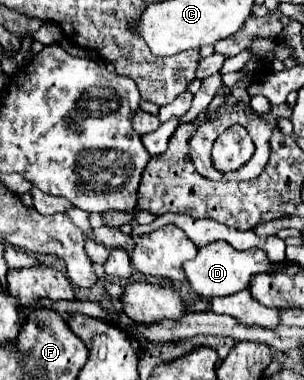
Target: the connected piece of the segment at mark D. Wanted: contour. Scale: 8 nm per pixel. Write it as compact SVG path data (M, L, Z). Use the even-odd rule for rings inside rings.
M215 240L215 242L209 242L207 246L201 246L197 252L197 258L185 262L183 270L185 270L185 276L191 284L191 288L199 296L215 298L215 296L229 296L239 290L245 290L249 286L249 280L253 274L271 270L271 262L267 260L263 250L251 248L251 250L241 252L223 240Z

